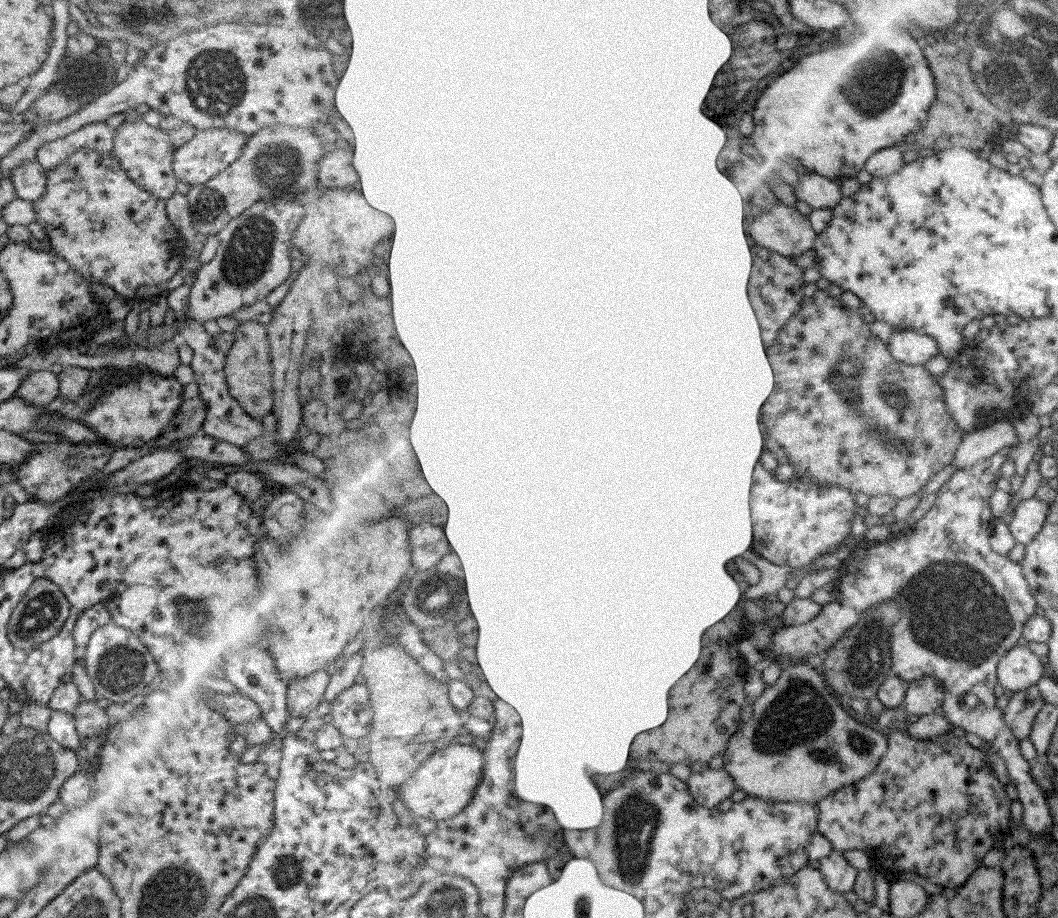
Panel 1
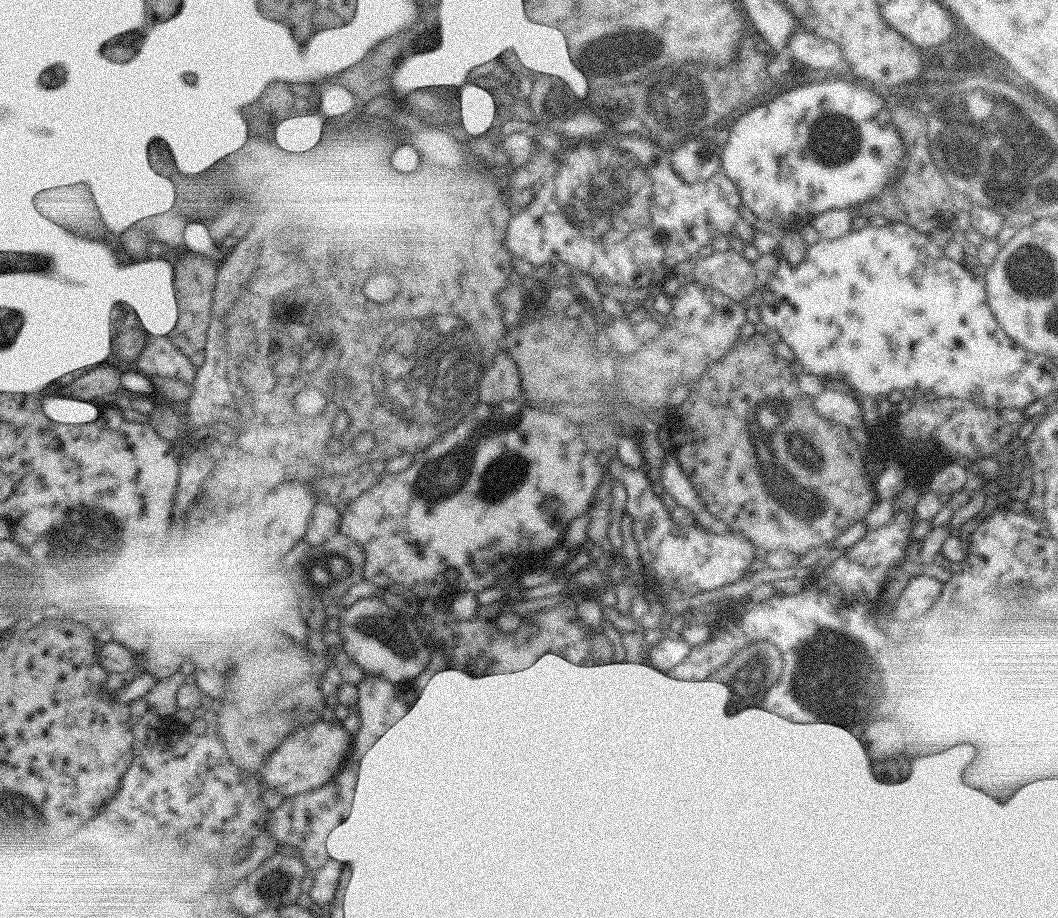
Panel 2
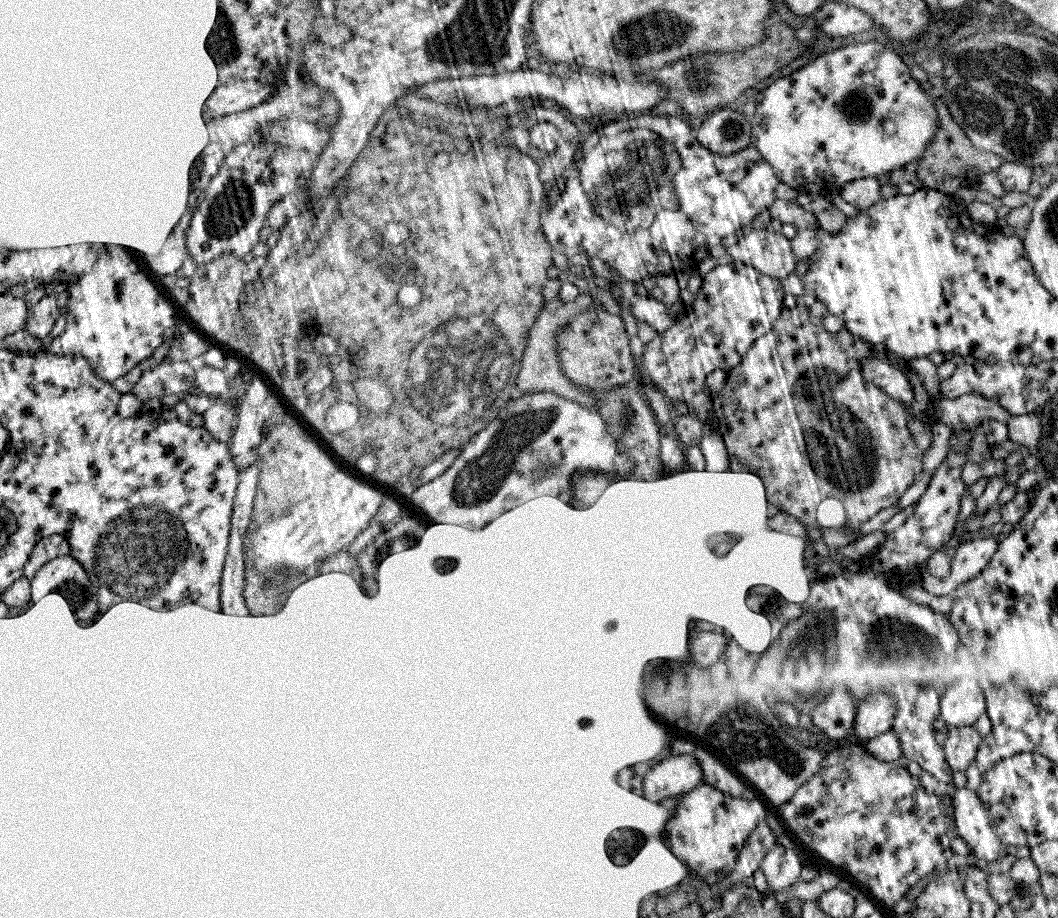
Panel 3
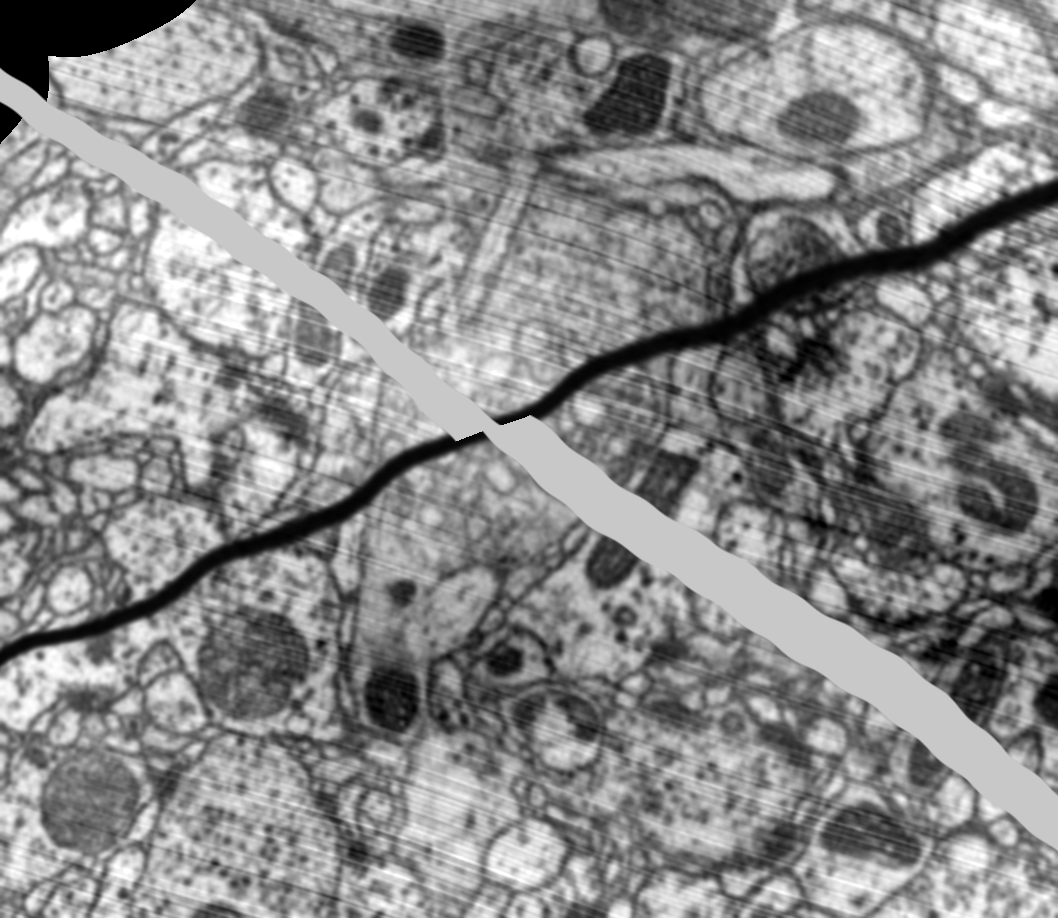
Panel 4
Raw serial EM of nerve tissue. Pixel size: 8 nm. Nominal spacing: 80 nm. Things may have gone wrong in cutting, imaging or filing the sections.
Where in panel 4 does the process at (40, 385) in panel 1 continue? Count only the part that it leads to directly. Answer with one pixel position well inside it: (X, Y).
(102, 472)

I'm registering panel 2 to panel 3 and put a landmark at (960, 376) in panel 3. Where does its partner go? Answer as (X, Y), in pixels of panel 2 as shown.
(922, 413)

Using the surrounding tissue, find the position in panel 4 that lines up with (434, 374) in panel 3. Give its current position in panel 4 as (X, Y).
(582, 415)

